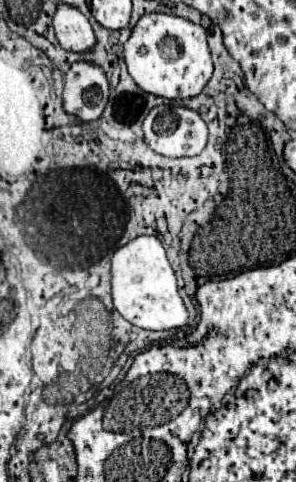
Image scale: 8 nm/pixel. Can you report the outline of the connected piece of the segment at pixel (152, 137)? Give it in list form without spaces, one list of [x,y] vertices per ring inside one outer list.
[[[162,104],[150,110],[148,118],[144,120],[144,140],[146,144],[162,156],[168,158],[184,158],[184,156],[196,156],[204,150],[208,138],[208,128],[198,112],[176,106],[176,104]]]

